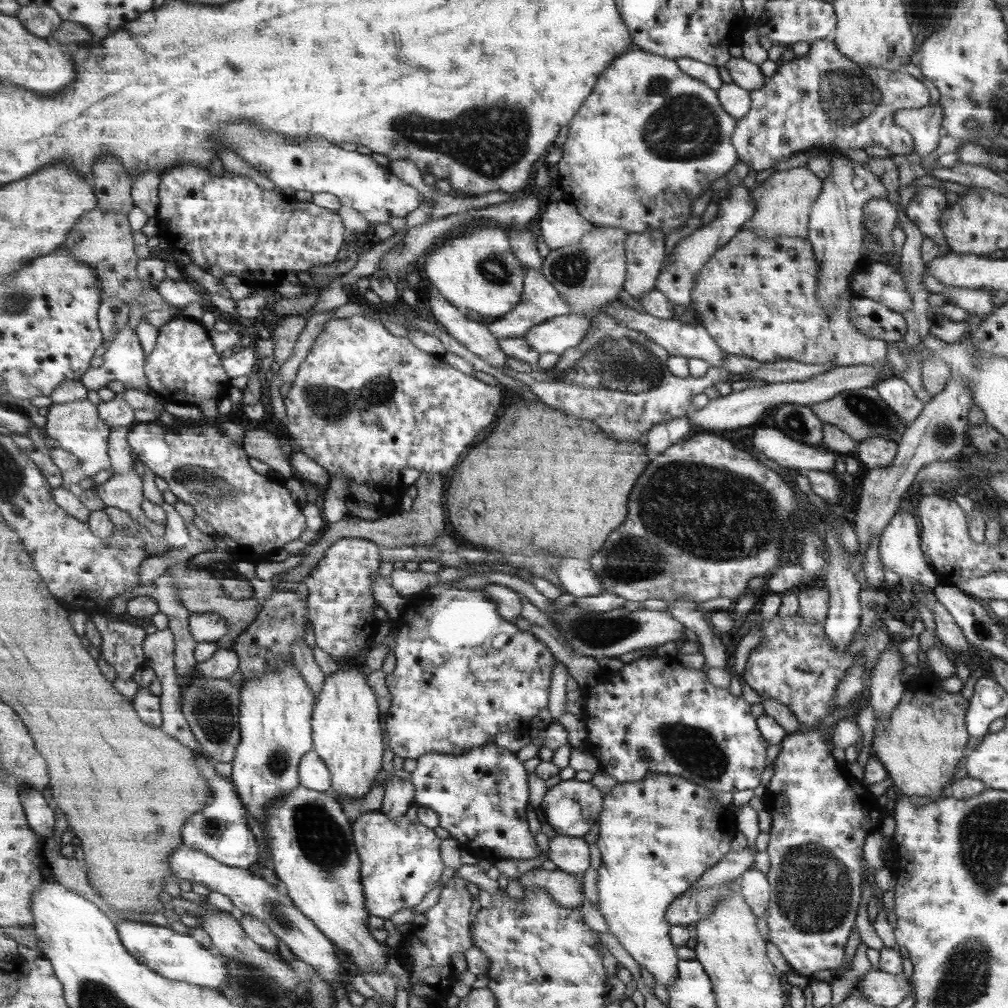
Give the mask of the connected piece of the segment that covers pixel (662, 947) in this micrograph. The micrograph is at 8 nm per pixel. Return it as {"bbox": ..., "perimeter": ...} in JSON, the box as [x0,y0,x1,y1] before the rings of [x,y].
{"bbox":[596,773,735,988],"perimeter":[[[652,773],[639,783],[618,783],[605,794],[605,805],[599,819],[600,832],[596,845],[603,856],[599,871],[600,901],[597,909],[611,932],[634,960],[655,975],[666,988],[677,974],[677,948],[670,940],[666,908],[674,903],[690,884],[729,852],[729,842],[735,836],[733,816],[725,816],[728,806],[713,802],[712,792],[679,776]]]}

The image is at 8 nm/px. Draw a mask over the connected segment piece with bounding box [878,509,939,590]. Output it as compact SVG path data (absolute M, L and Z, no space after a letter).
M899 509L899 512L890 518L890 522L879 537L878 557L881 567L887 571L891 569L900 580L905 579L911 583L920 582L931 590L939 583L930 566L925 563L926 559L921 549L921 537L916 516L909 514L907 510Z

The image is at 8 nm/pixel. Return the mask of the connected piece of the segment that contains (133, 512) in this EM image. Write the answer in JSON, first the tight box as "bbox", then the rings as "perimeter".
{"bbox":[92,467,173,548],"perimeter":[[[134,467],[126,473],[115,472],[106,482],[99,486],[93,486],[92,489],[103,500],[105,506],[125,510],[133,520],[156,534],[158,539],[164,542],[164,546],[173,548],[166,538],[166,526],[151,520],[143,510],[142,502],[145,500],[143,480]]]}

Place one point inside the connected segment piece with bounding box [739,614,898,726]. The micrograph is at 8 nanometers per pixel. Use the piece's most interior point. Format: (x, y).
(794, 663)

